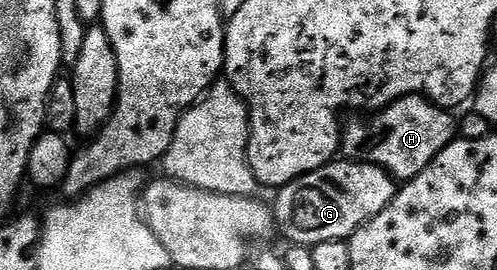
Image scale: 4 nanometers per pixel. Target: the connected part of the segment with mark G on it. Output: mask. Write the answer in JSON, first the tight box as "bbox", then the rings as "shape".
{"bbox":[274,160,398,246],"shape":[[[333,160],[279,187],[274,201],[276,230],[297,246],[317,246],[322,240],[347,240],[359,226],[378,216],[398,189],[397,179],[370,161]]]}

